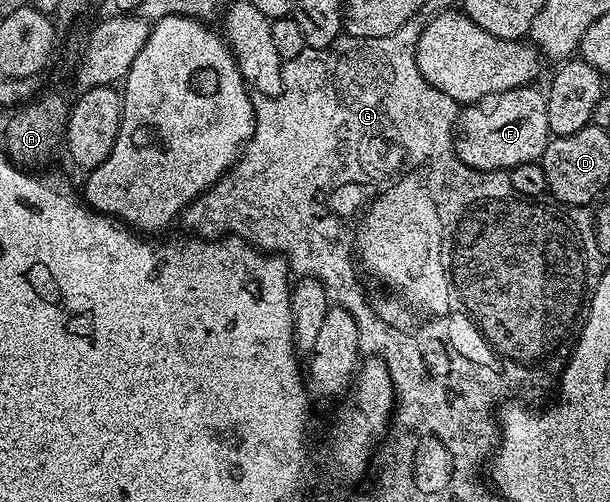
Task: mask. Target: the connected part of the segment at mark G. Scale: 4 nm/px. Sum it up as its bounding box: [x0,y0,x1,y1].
[183,18,577,486]

